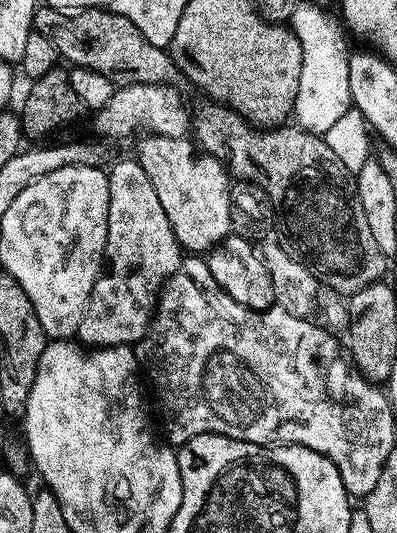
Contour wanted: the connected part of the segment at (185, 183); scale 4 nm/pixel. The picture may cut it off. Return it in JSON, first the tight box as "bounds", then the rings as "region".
{"bounds":[139,135,234,255],"region":[[[148,135],[141,141],[144,142],[140,145],[139,163],[146,175],[150,175],[154,191],[158,191],[162,211],[166,211],[166,219],[170,219],[170,227],[181,250],[192,255],[204,255],[223,246],[220,244],[229,240],[234,214],[228,185],[230,177],[224,165],[213,157],[198,155],[197,146],[184,137]]]}

